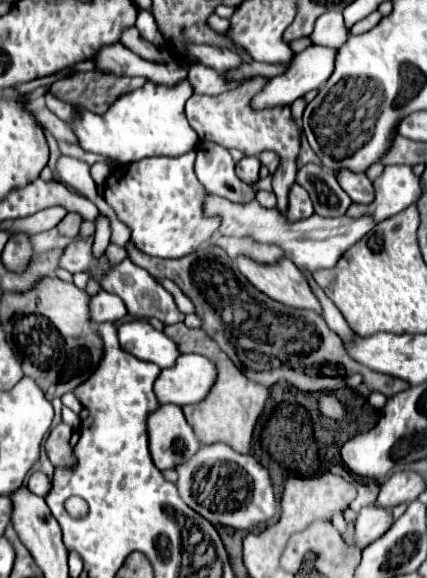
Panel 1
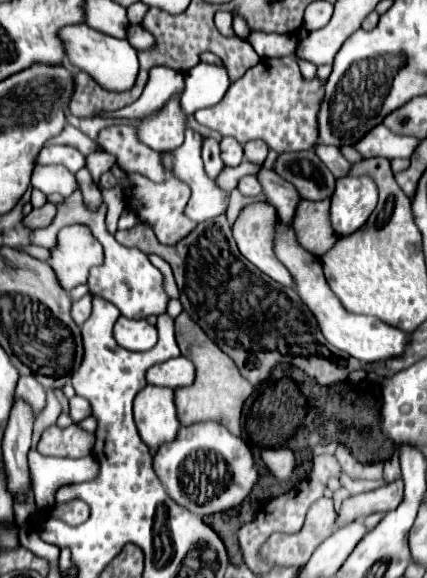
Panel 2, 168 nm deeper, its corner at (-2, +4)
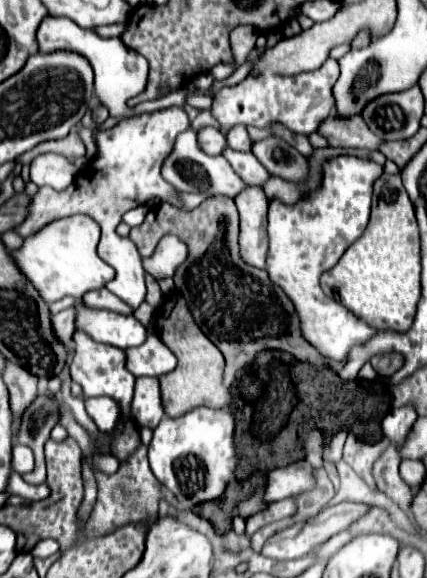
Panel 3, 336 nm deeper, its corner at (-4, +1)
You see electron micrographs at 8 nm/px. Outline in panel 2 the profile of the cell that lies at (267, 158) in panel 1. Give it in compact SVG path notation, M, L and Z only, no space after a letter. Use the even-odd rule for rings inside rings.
M252 140L252 142L244 144L244 156L246 156L246 160L250 160L254 164L264 164L264 160L268 156L268 146L262 140Z

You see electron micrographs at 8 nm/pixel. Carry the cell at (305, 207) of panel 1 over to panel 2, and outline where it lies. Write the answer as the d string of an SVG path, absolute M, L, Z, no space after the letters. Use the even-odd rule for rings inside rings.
M260 170L258 172L258 180L264 188L266 200L276 208L278 220L284 226L290 226L296 214L296 208L300 204L300 194L298 190L294 190L294 186L290 186L290 182L286 182L284 178L280 178L278 174L274 174L272 170Z

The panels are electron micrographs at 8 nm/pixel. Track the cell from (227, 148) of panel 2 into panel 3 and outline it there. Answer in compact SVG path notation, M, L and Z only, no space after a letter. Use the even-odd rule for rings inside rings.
M214 127L198 129L198 141L200 141L200 147L204 149L204 153L208 153L208 155L220 155L222 149L226 147L226 137L222 135L222 131L218 131Z

